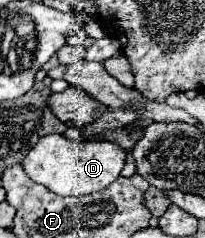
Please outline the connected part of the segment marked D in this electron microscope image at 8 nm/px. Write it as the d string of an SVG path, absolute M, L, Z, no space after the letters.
M64 135L42 137L22 159L22 169L26 175L60 197L82 197L102 191L118 179L124 165L126 151L122 151L122 147L114 147L114 143L74 143Z

